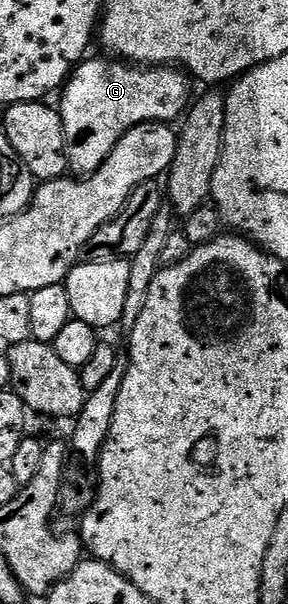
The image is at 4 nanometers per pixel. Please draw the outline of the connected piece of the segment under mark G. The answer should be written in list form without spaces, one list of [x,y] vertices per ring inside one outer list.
[[[109,56],[93,57],[83,60],[70,74],[69,81],[60,93],[66,158],[70,164],[69,172],[78,179],[91,177],[132,127],[149,121],[177,122],[192,104],[191,78],[181,68],[145,66]]]

